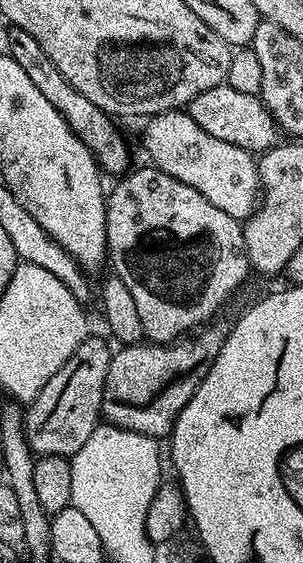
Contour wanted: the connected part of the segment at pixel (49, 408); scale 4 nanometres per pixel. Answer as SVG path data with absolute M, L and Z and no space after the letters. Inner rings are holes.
M88 336L77 352L73 352L73 356L69 356L69 360L65 360L65 364L61 364L53 376L49 376L45 388L41 388L41 392L37 392L37 396L26 407L27 442L35 455L70 458L81 452L89 436L93 436L93 432L100 426L105 376L109 376L113 353L112 347L107 347L108 339L103 338Z

